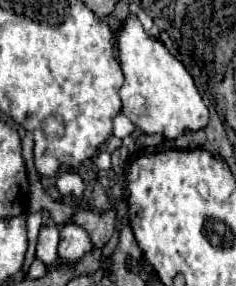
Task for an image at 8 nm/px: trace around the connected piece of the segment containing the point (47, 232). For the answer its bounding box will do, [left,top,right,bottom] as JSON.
[37,226,59,264]

